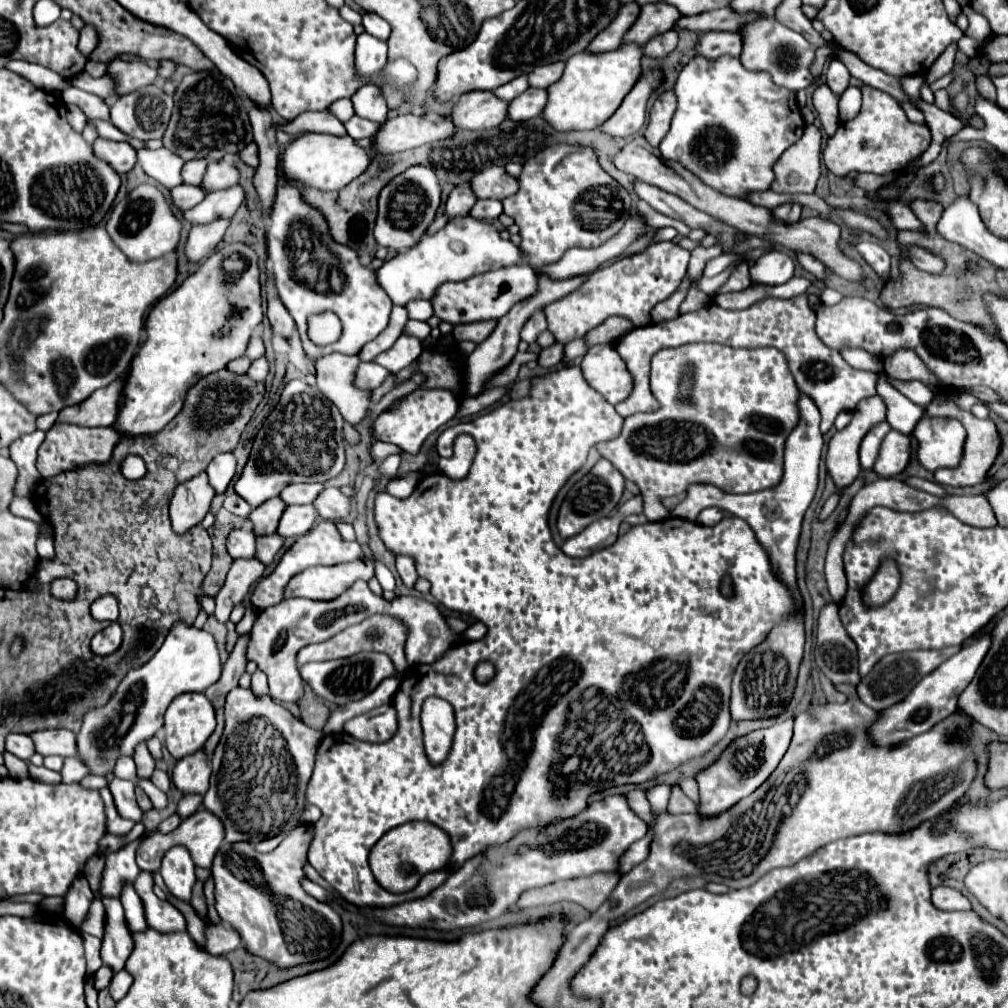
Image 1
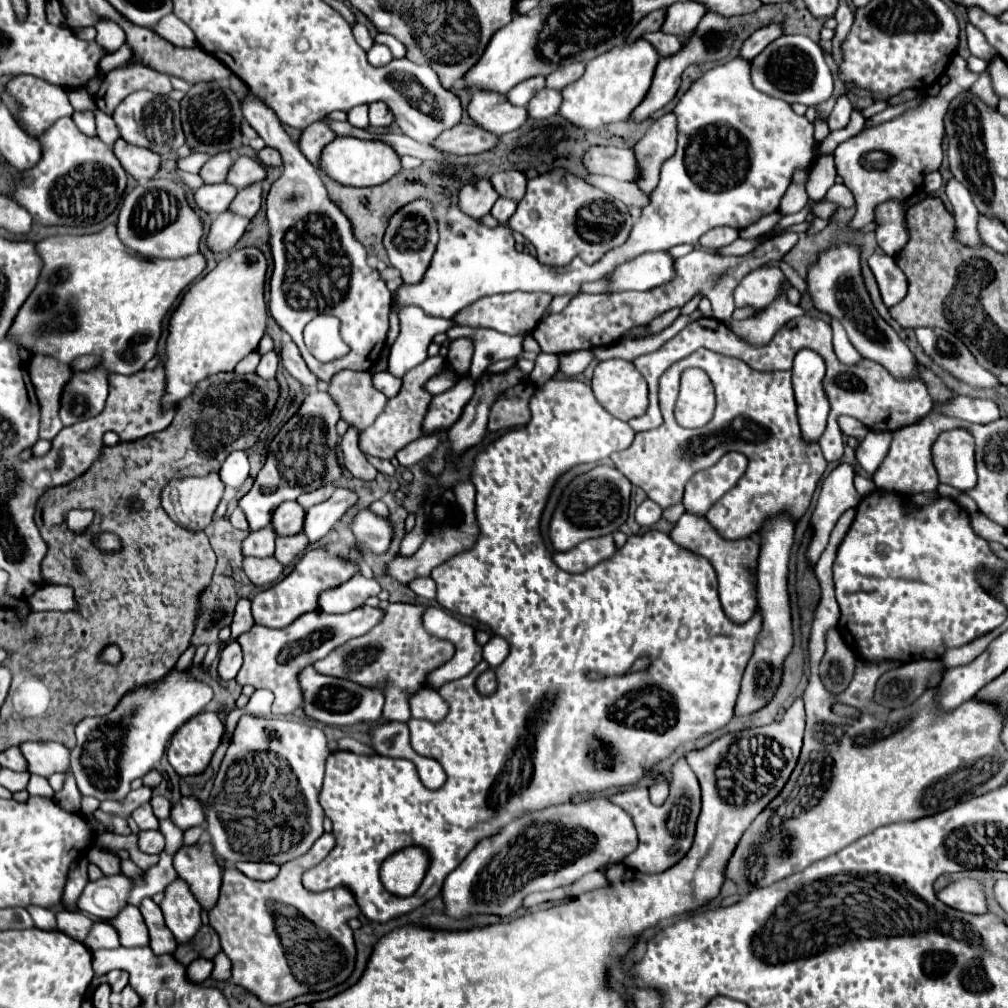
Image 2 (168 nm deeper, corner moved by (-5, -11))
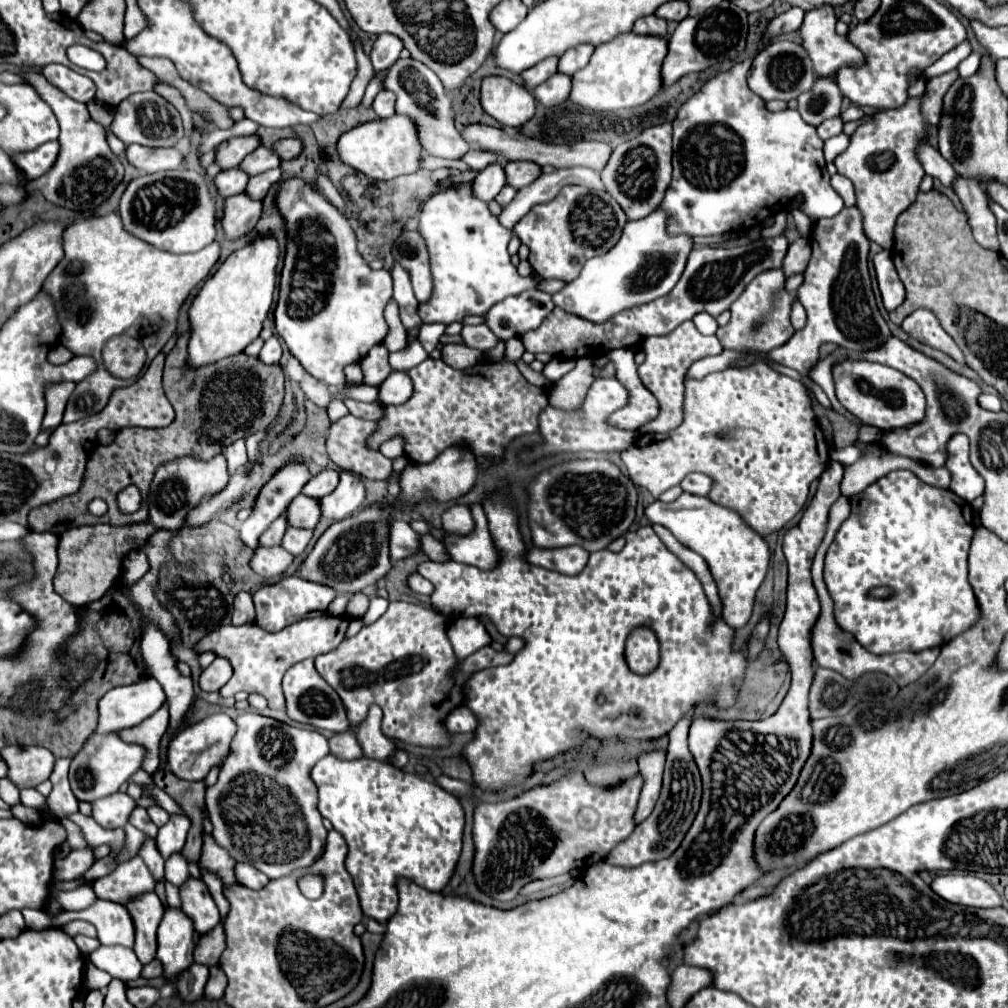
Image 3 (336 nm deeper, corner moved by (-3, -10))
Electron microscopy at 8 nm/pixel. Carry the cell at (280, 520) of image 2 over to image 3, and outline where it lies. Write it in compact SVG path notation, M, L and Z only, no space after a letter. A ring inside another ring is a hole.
M297 495L289 505L289 525L291 527L303 527L303 529L315 529L321 519L321 505L313 497Z

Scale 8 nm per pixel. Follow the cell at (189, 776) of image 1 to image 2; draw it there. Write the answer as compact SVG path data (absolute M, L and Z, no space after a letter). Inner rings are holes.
M183 796L177 804L171 808L171 820L181 828L187 830L191 826L201 826L205 822L203 804L195 796Z

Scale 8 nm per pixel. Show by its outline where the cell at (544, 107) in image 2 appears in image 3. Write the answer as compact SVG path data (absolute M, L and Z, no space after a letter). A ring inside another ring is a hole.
M555 73L553 77L549 77L549 81L541 83L533 95L541 105L553 107L567 101L569 93L571 93L571 77L565 77L563 73Z

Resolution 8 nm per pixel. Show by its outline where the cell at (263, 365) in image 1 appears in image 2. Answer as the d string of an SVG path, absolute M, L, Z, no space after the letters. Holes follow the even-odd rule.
M275 350L267 352L265 356L261 356L261 362L257 366L257 374L263 378L263 380L271 380L275 378L275 372L277 372L277 364L279 364L279 356Z

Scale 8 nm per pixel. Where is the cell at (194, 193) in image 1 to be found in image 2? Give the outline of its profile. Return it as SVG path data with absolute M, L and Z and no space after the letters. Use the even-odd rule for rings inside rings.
M221 182L221 184L203 184L199 190L195 190L195 204L207 212L207 214L221 214L223 210L229 208L231 200L235 198L237 194L237 188L233 188L231 184L227 182Z

